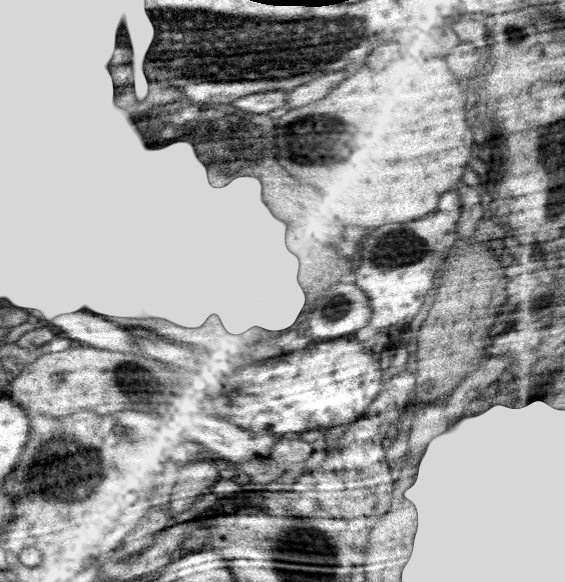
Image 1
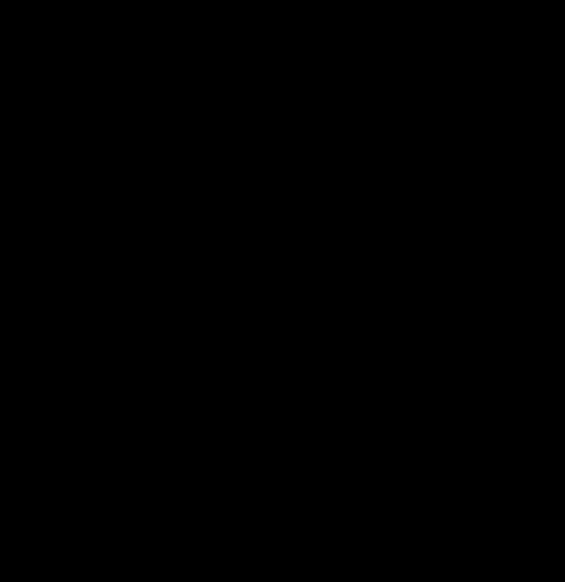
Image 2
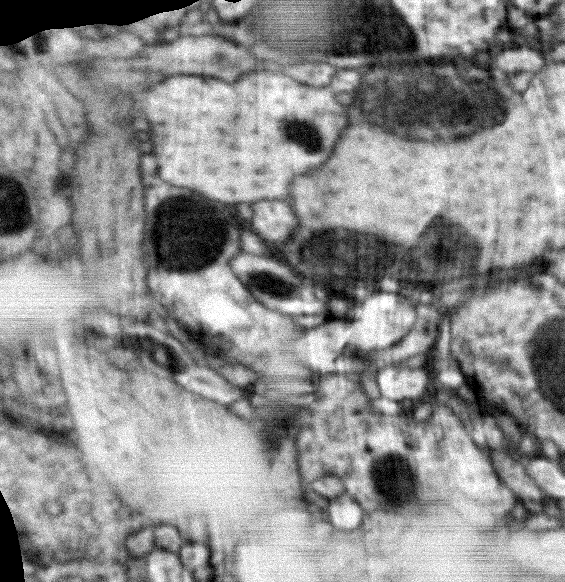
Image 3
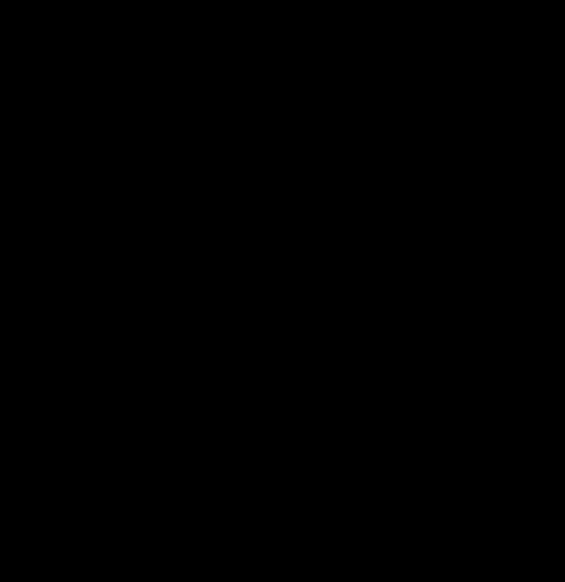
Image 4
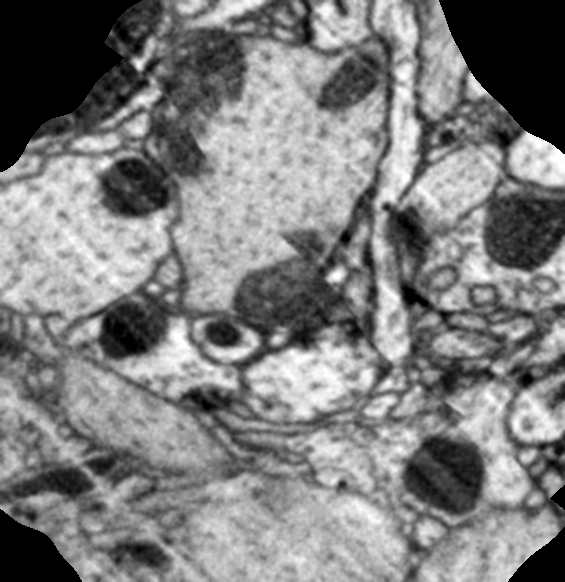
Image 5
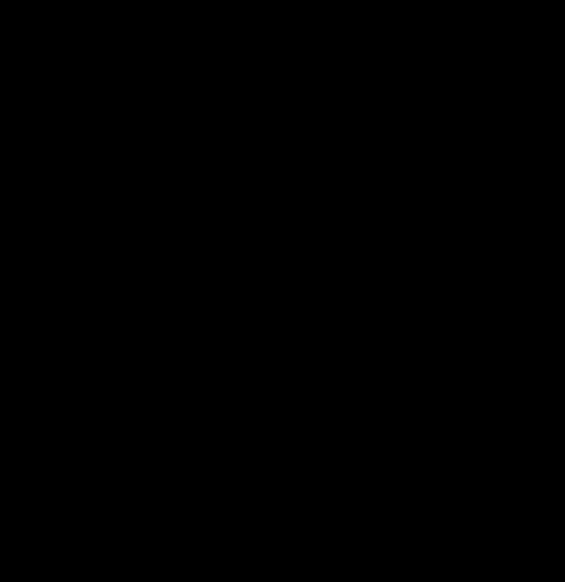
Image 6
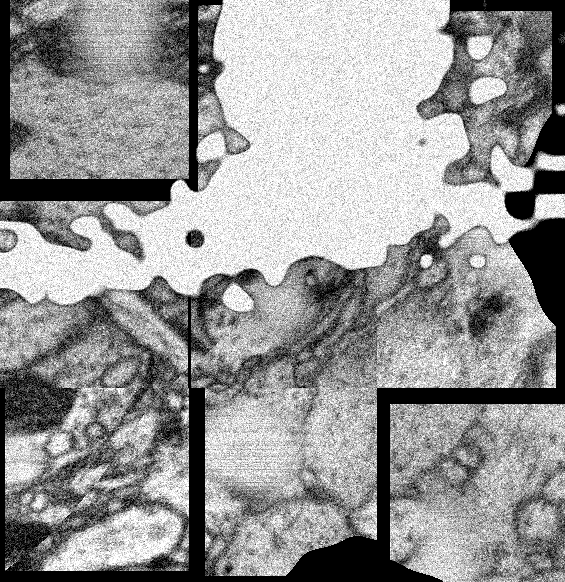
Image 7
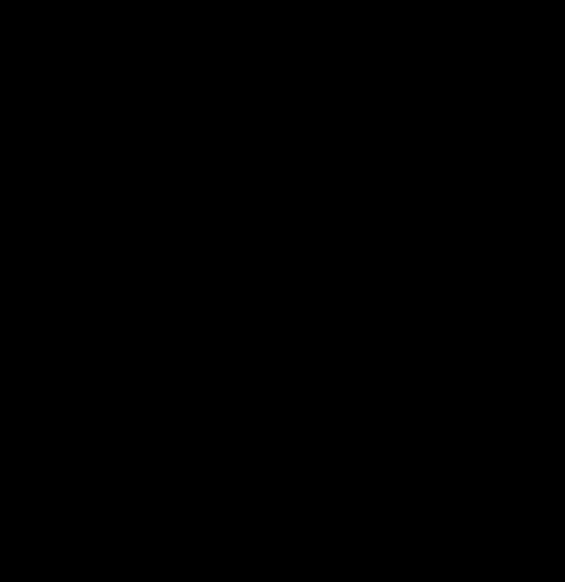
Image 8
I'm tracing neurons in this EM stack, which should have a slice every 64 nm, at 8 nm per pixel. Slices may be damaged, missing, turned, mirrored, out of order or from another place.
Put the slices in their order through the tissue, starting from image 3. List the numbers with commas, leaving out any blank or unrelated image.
3, 7, 5, 1

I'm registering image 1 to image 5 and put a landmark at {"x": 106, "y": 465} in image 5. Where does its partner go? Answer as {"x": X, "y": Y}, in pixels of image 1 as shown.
{"x": 506, "y": 314}

